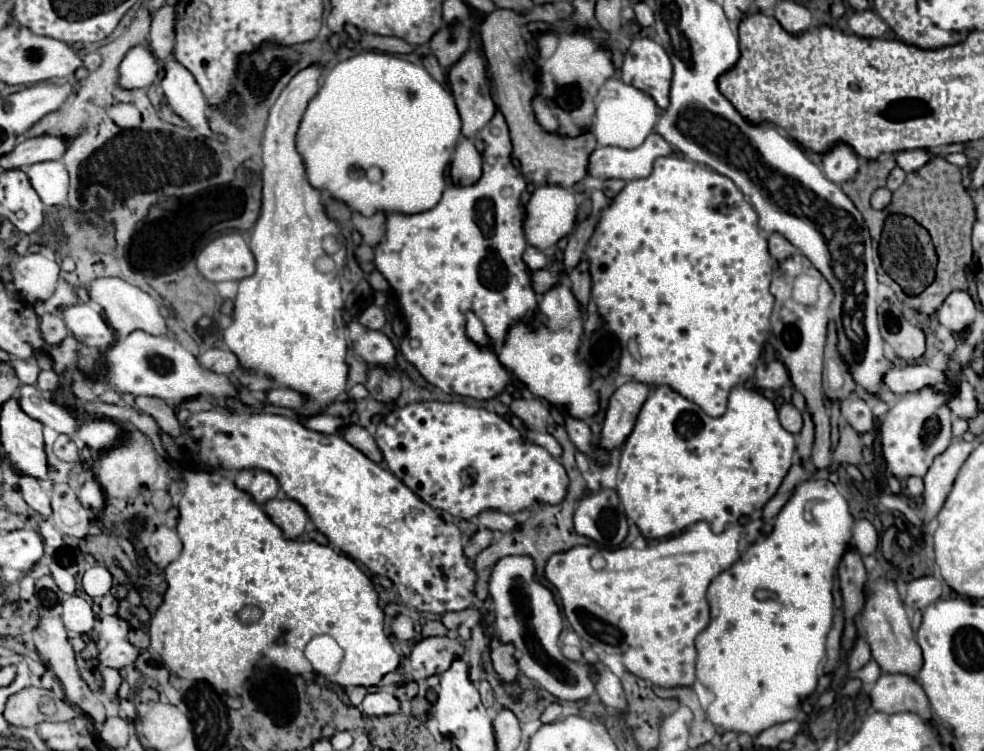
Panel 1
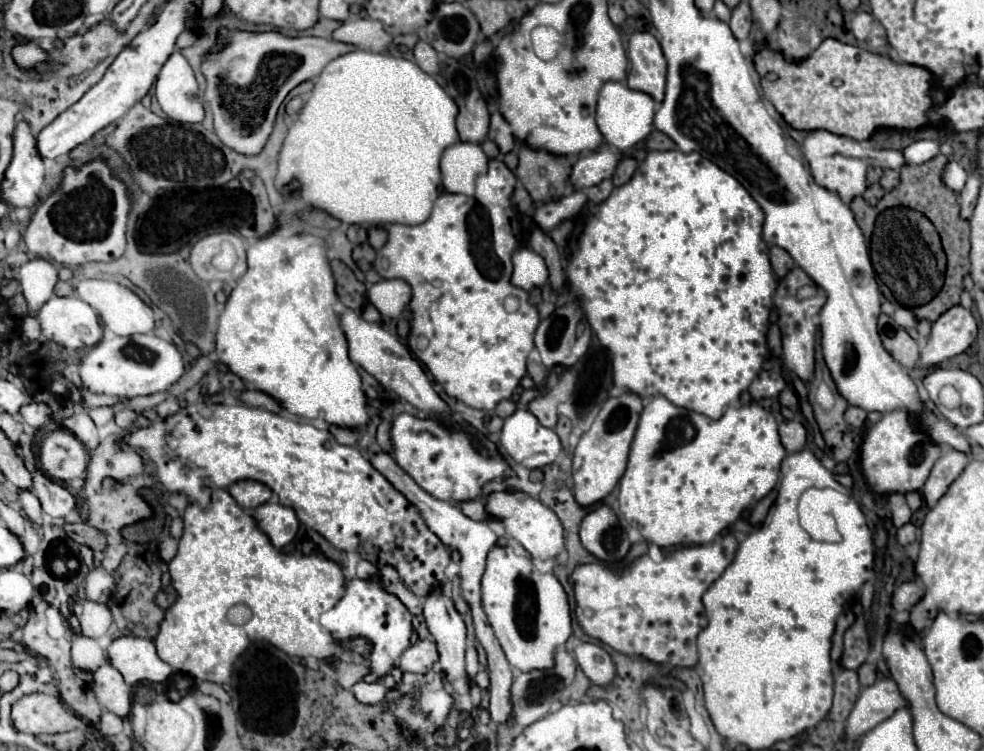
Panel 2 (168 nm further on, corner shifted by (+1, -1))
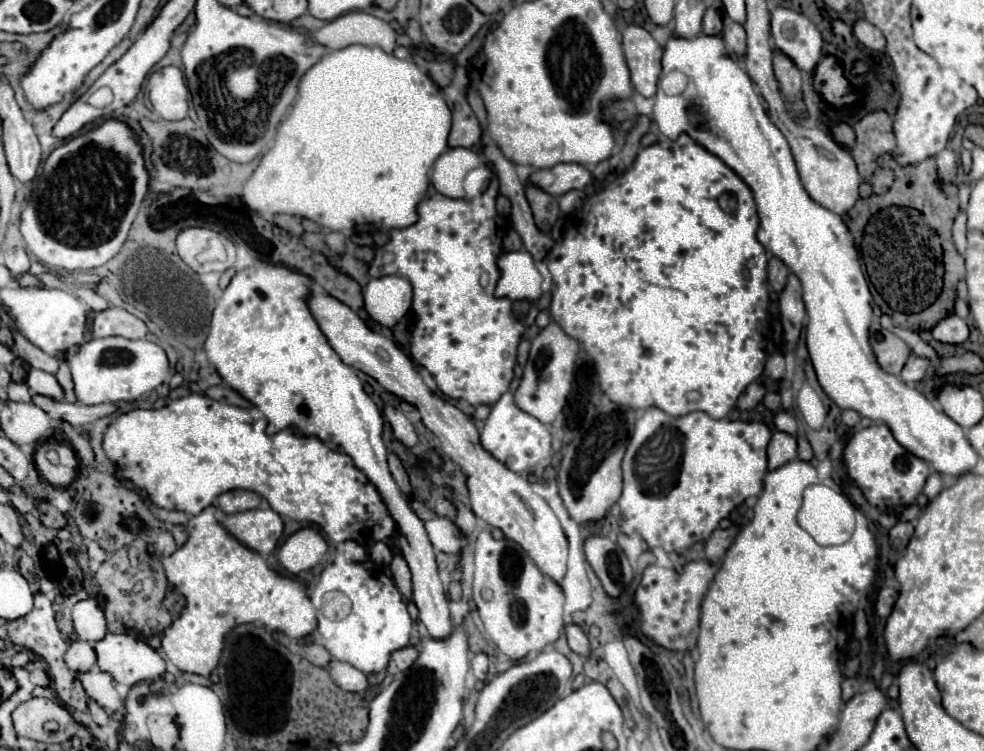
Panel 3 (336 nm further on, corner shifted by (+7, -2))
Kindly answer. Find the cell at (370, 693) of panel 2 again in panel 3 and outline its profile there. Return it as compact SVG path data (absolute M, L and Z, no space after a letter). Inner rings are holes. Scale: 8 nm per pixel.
M332 660L332 664L328 666L328 672L330 672L332 680L346 692L364 692L370 686L364 672L352 668L350 664L344 664L344 662Z

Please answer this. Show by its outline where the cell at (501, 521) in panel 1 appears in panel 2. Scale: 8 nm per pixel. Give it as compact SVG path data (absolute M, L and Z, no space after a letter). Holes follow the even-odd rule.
M470 499L470 501L462 501L460 503L460 509L464 515L468 515L470 519L474 521L482 521L482 519L488 519L486 511L484 511L484 503L482 501L476 501L476 499Z

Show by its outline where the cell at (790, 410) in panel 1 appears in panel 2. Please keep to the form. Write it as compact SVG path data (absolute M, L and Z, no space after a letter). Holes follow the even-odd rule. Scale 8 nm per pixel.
M784 421L784 423L780 423L778 431L780 431L780 441L782 441L786 453L802 451L802 447L806 445L806 429L802 427L802 423Z

